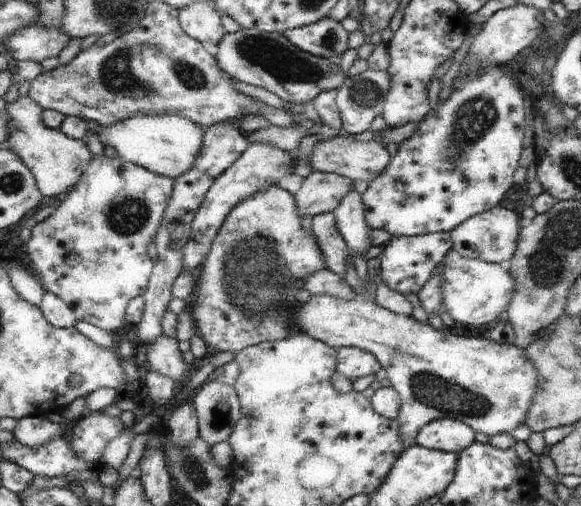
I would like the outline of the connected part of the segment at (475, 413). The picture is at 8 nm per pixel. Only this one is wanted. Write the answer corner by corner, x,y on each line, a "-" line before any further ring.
331,294
312,295
308,302
300,305
295,310
293,324
297,327
296,332
310,335
312,338
315,338
320,342
329,344
336,350
342,349
344,347
360,347
364,350
370,351
373,355
376,355
376,358
379,359
381,365
383,366
383,374
389,378
392,386
401,396
402,408
400,409
397,421
400,425
401,437
403,438
407,448
418,444
417,438
419,437
420,430
423,429
423,426
426,426
433,420
443,419
444,417
458,419
463,423
467,423
476,432
483,432
484,434
487,434
489,438
496,434
512,432
512,430
514,430
514,428
518,428
520,424
525,424
528,413
531,410
532,403
535,401
536,393
539,390
539,385
541,384
539,370
537,369
537,366
529,359
527,349
524,347
519,347
515,342
496,343
485,334
457,336
456,334
449,332
447,328
443,330
432,328
430,324
419,322
418,320
414,319
414,317
393,313
391,310
380,306
375,300
371,300
361,295
358,295
355,299
350,300
341,299
336,295

